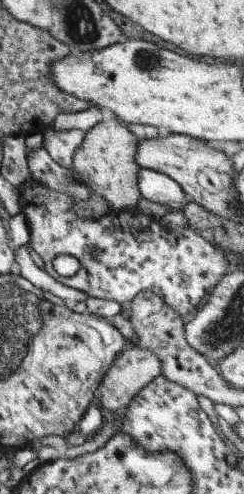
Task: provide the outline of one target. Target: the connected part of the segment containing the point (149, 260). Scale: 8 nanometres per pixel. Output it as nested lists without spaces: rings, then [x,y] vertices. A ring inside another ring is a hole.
[[[33,178],[21,184],[19,192],[20,207],[30,226],[29,245],[42,257],[45,271],[58,284],[85,291],[89,297],[121,303],[120,314],[128,319],[133,297],[144,290],[153,291],[177,314],[186,315],[204,301],[228,271],[226,253],[193,228],[168,230],[158,218],[137,209],[110,210],[101,218],[83,220],[73,210],[76,201],[65,191],[56,191]],[[92,246],[100,251],[95,258],[88,252]],[[58,254],[78,259],[81,266],[74,277],[62,277],[54,271],[53,259]]]

